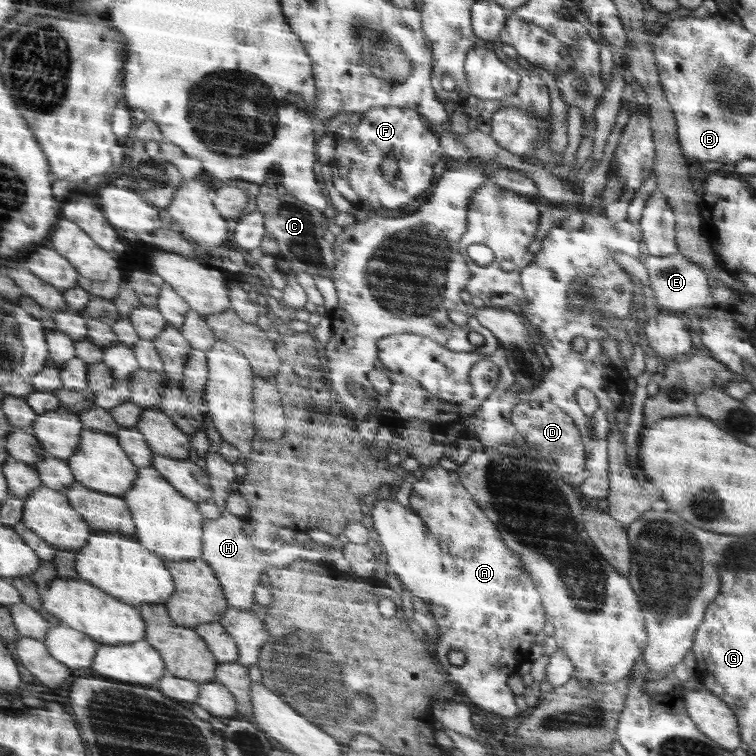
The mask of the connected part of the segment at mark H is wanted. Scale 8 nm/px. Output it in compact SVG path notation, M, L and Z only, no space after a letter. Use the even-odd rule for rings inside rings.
M224 510L218 519L202 522L204 545L200 558L204 559L214 570L218 570L218 578L222 578L222 586L226 586L226 598L230 598L229 606L240 610L250 610L254 604L254 588L260 584L260 576L272 568L282 568L298 559L304 546L278 546L270 552L262 552L250 544L250 538L242 532L244 522Z

